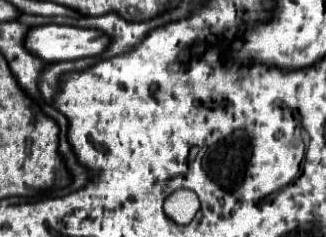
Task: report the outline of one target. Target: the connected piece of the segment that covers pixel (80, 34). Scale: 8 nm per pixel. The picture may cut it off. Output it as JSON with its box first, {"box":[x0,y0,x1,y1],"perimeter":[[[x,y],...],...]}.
{"box":[25,25,109,63],"perimeter":[[[37,25],[25,33],[25,49],[47,63],[95,57],[109,45],[107,35],[95,29],[67,25]]]}

